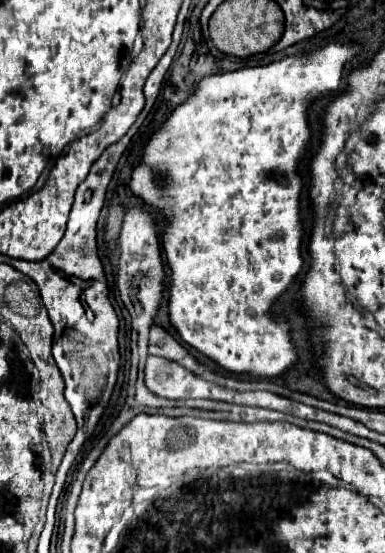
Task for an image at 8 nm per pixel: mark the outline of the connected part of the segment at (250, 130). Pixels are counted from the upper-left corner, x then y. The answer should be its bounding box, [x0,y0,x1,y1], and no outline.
[131,44,357,376]

